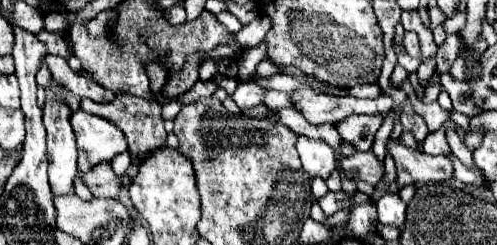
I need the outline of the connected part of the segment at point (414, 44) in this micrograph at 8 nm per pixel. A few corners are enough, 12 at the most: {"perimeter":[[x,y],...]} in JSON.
{"perimeter":[[405,31],[403,45],[411,57],[419,57],[417,33]]}

